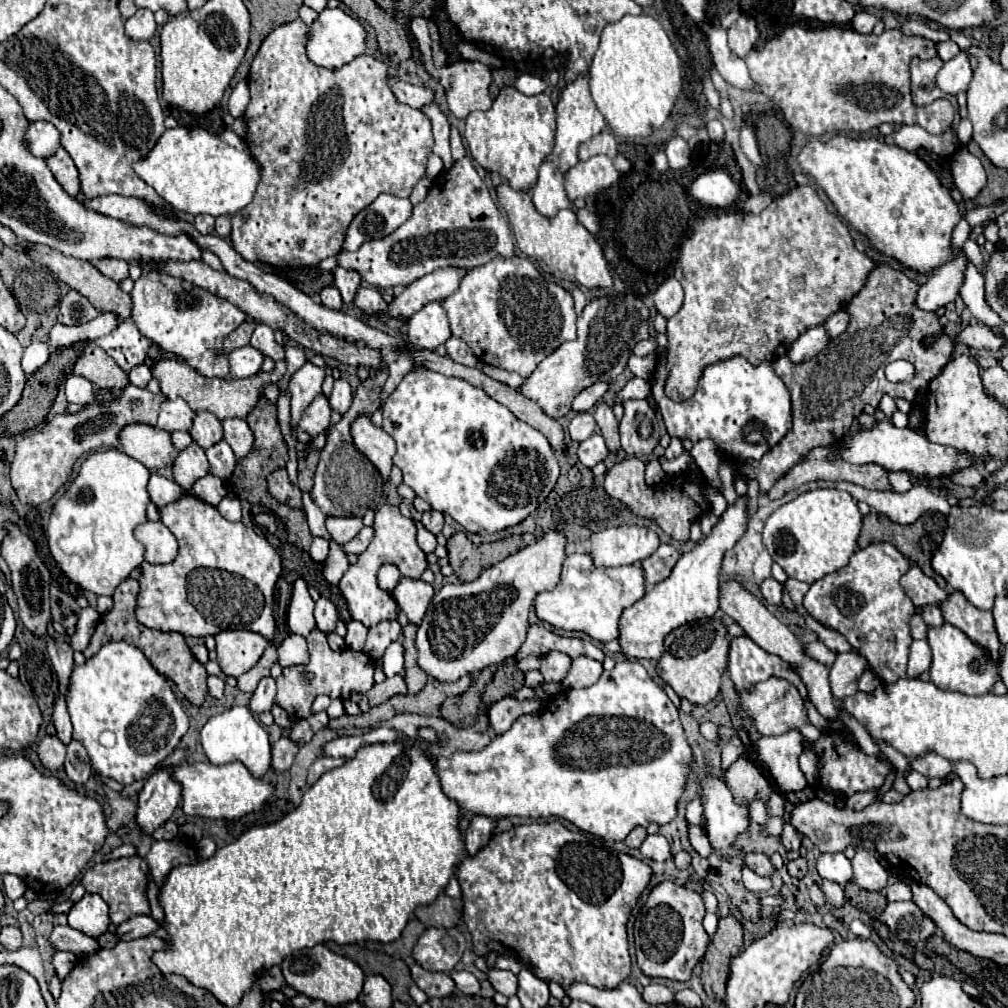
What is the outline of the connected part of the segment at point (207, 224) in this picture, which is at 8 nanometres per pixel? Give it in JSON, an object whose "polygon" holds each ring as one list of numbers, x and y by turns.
{"polygon":[[198,215,198,217,194,219,194,227,196,227,202,235,208,235,208,233,214,231,214,217,210,217,210,215]]}

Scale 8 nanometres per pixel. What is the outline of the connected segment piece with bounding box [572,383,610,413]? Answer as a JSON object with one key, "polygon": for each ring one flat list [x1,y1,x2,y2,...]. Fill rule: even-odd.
{"polygon":[[594,383,594,385,590,385,590,387,586,387,584,391,580,391,576,397,574,397,574,401,572,401,572,411,574,413,582,413,582,411,590,411,594,405,596,405,596,401,608,391,608,383]]}

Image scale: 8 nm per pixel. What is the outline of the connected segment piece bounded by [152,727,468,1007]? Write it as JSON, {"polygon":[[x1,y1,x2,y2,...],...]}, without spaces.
{"polygon":[[420,727,416,739,398,739,394,743,374,743,374,745,364,745,354,759,346,761,342,767,336,767,328,773,324,773,302,797,302,803,296,807,294,813,284,815,280,821,264,827,252,827,250,831,242,833,240,839,236,839,230,845,224,845,222,849,216,851,214,857,200,861,196,865,180,865,174,867,162,887,160,893,160,905,164,907,166,919,164,919,164,929,170,935,168,949,154,953,152,961,158,965,160,971,164,973,178,973,186,977,190,983,208,989,214,993,214,997,226,1005,226,1007,236,1007,242,999,242,995,254,985,256,977,260,977,266,969,280,965,282,959,298,949,304,947,314,947,316,943,324,941,336,941,340,945,346,943,358,943,358,941,382,941,390,943,400,937,402,929,406,927,410,915,418,905,432,905,436,897,446,889,448,881,454,877,458,863,462,857,466,857,466,847,464,839,460,833,460,819,462,809,460,805,446,797,440,785,440,777,436,775,436,761,426,755,426,749,434,749,440,743,440,733,432,727]]}

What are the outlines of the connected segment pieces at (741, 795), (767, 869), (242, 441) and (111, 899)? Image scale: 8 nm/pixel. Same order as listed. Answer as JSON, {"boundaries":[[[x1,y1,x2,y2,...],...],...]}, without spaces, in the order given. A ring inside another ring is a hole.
{"boundaries":[[[744,757,726,769,726,783,730,783,730,789,738,795,738,799,742,799,742,803,750,803,756,797,768,801,772,791,772,785,764,779,764,775]],[[748,853,746,855,746,865,760,877,772,877,772,873,774,873,774,867,772,867,770,859,762,853]],[[236,417,234,419,224,419,222,425,224,425,226,443,232,447,236,459,242,461,252,451,252,445,254,445,252,429,248,427,246,419,236,419]],[[122,857,114,861,96,863,92,869,88,869,80,881,88,893,98,893,110,907,110,919,114,925,120,925,128,921,134,915,150,915,150,903,146,897,146,885,148,885,148,863,144,857]]]}

